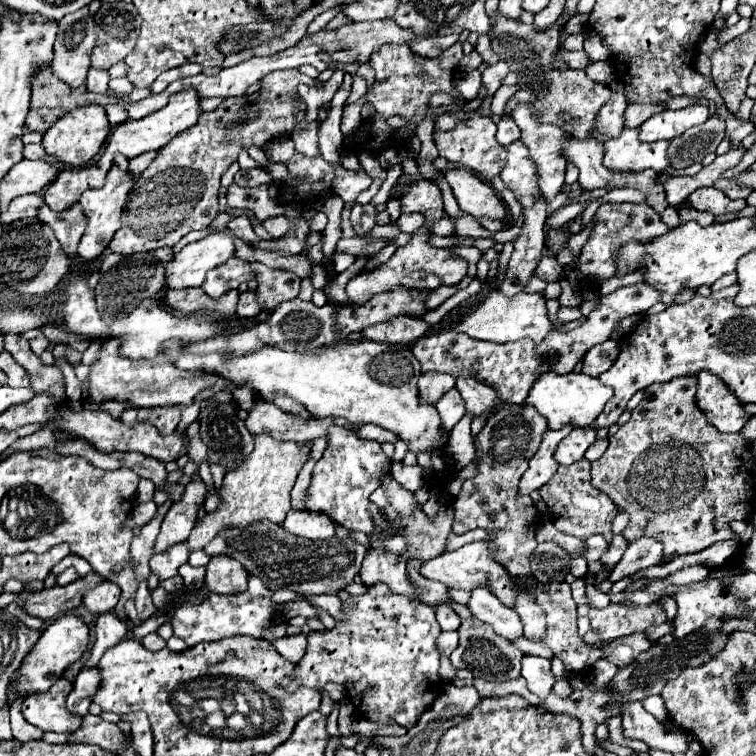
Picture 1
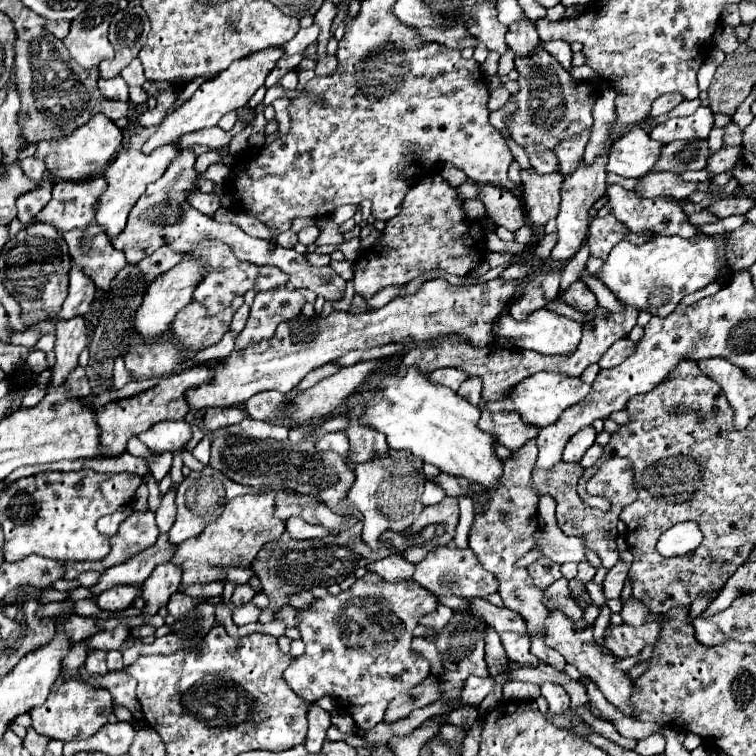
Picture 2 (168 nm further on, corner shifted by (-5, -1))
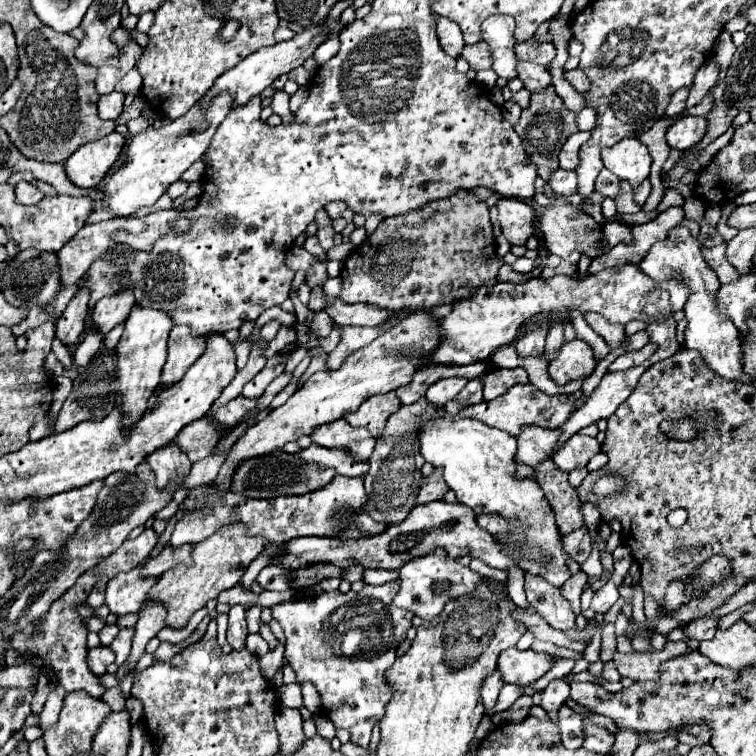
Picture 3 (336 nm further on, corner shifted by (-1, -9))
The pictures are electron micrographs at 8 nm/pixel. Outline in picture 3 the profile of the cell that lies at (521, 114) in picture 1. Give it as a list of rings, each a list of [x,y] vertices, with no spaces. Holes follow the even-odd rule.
[[[578,131],[574,135],[568,137],[568,141],[564,143],[562,151],[560,151],[560,167],[562,169],[576,169],[578,165],[578,151],[582,147],[582,143],[586,143],[590,139],[590,131]]]

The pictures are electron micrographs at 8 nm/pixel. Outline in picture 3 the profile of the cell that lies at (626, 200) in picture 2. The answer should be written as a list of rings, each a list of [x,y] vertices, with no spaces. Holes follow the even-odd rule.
[[[682,225],[670,229],[668,237],[664,241],[658,241],[650,247],[650,251],[640,261],[642,271],[650,275],[652,279],[666,279],[666,275],[674,275],[674,271],[682,271],[686,275],[686,281],[690,281],[692,295],[684,305],[686,313],[686,331],[684,331],[684,347],[696,349],[710,371],[714,371],[718,377],[726,381],[740,381],[744,375],[744,363],[742,363],[742,345],[738,339],[738,329],[730,319],[726,319],[726,311],[718,311],[716,307],[716,291],[718,291],[718,277],[708,267],[702,255],[702,245],[698,239]]]

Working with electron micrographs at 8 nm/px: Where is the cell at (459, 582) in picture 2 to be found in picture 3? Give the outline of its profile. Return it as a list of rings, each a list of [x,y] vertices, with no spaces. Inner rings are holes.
[[[434,551],[430,555],[424,555],[422,559],[412,559],[410,563],[406,563],[400,569],[400,581],[402,587],[394,597],[396,607],[404,607],[424,619],[434,619],[448,601],[458,599],[462,595],[472,595],[482,577],[470,567],[464,567],[456,559],[444,555],[444,551]]]

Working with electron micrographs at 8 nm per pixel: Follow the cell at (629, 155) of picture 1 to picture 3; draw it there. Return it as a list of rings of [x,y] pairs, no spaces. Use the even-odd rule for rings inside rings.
[[[636,137],[622,139],[614,147],[602,151],[602,159],[606,169],[610,169],[620,179],[626,179],[632,187],[638,187],[642,179],[648,177],[652,157]]]

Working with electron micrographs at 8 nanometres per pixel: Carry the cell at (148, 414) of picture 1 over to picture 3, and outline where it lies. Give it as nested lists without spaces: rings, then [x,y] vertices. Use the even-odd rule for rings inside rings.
[[[176,443],[164,445],[154,453],[146,455],[146,463],[156,473],[158,487],[166,487],[166,483],[174,479],[174,475],[182,475],[182,471],[188,471],[192,465],[188,455]]]

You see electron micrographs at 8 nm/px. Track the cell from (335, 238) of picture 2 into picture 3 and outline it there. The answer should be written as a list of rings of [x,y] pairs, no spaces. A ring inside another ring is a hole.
[[[342,243],[342,245],[334,245],[326,255],[328,255],[328,259],[338,259],[338,261],[344,261],[348,255],[350,255],[350,251],[354,249],[354,245],[352,243]]]

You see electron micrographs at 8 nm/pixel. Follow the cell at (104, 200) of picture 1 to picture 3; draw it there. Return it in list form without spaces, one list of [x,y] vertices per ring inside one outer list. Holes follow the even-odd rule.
[[[222,95],[222,99],[216,99],[214,107],[210,107],[210,111],[206,111],[206,123],[210,127],[202,133],[190,131],[190,127],[194,127],[194,119],[198,119],[198,105],[194,105],[186,115],[174,119],[168,127],[162,127],[162,129],[148,127],[146,131],[134,135],[130,139],[130,145],[124,147],[120,165],[106,175],[102,203],[116,217],[128,217],[140,207],[154,205],[158,201],[158,197],[162,193],[166,193],[168,185],[178,181],[182,177],[182,173],[196,159],[200,159],[204,155],[204,151],[210,145],[212,135],[216,133],[218,125],[224,121],[228,111],[230,111],[230,99],[226,99],[226,95]]]

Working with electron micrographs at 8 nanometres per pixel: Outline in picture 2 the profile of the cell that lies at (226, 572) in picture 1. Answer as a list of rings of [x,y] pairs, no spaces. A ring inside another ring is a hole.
[[[244,583],[244,585],[238,585],[238,587],[236,587],[236,591],[234,591],[234,595],[230,597],[230,601],[232,601],[234,605],[244,605],[244,603],[248,603],[254,595],[256,595],[256,591],[254,591],[248,583]]]

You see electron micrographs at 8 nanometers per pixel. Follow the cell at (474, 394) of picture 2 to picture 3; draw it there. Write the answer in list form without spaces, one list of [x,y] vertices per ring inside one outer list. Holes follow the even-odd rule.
[[[472,379],[472,381],[468,381],[468,385],[450,403],[446,403],[444,409],[446,409],[448,415],[456,415],[464,407],[474,405],[478,401],[482,401],[482,381],[480,379]]]

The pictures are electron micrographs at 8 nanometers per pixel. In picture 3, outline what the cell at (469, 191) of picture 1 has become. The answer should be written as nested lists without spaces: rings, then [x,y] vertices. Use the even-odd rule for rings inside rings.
[[[502,197],[498,203],[498,221],[502,227],[504,237],[512,245],[524,245],[528,237],[534,233],[534,209],[518,199],[506,199]]]

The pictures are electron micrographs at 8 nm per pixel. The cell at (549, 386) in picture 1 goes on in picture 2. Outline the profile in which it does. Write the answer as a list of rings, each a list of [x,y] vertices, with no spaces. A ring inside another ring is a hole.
[[[538,373],[538,375],[530,375],[530,379],[522,379],[522,383],[518,383],[518,387],[510,391],[510,395],[504,395],[502,401],[490,401],[490,403],[484,401],[482,409],[488,411],[516,409],[526,423],[532,423],[536,427],[546,427],[552,425],[562,415],[564,409],[580,403],[588,393],[590,393],[590,385],[582,383],[578,377],[568,377],[560,373]]]

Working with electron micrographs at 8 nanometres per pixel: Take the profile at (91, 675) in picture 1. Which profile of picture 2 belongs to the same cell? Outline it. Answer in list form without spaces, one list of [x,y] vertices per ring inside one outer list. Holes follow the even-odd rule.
[[[90,651],[88,659],[86,659],[86,669],[92,675],[106,675],[106,651]]]

